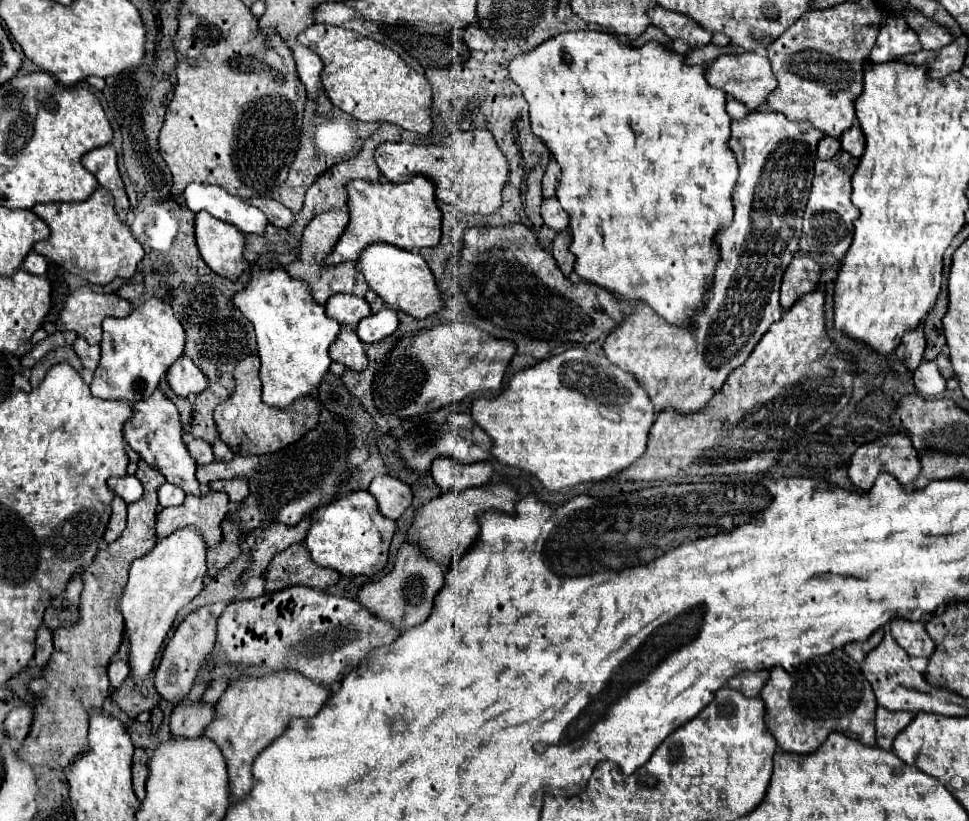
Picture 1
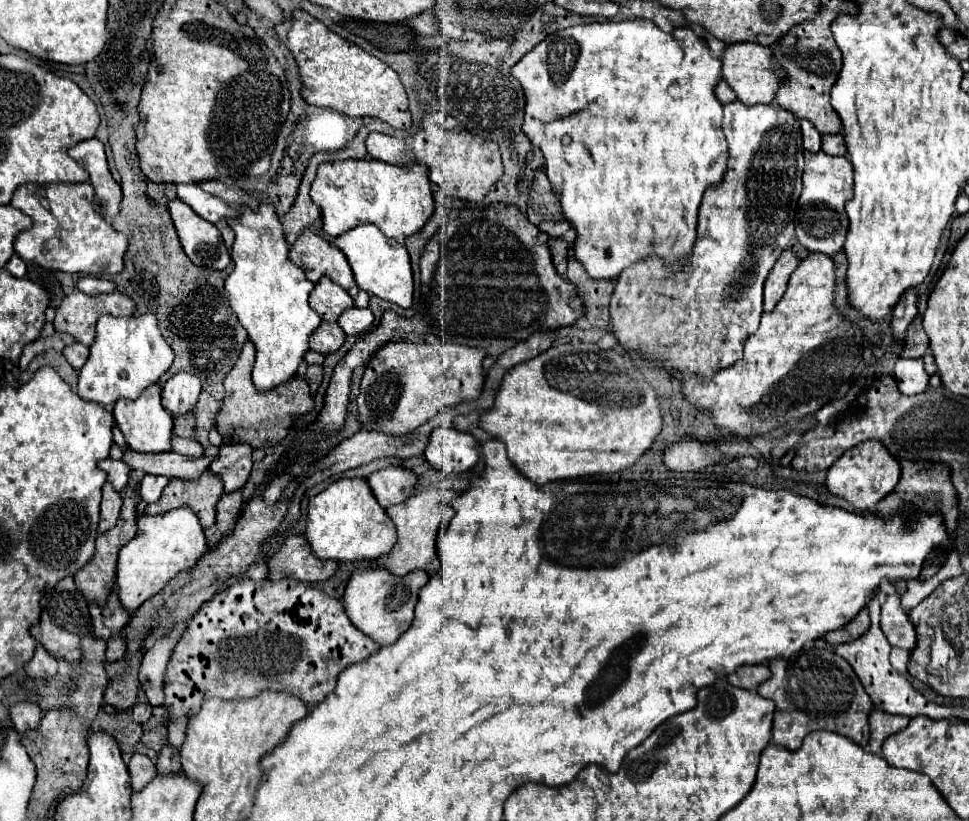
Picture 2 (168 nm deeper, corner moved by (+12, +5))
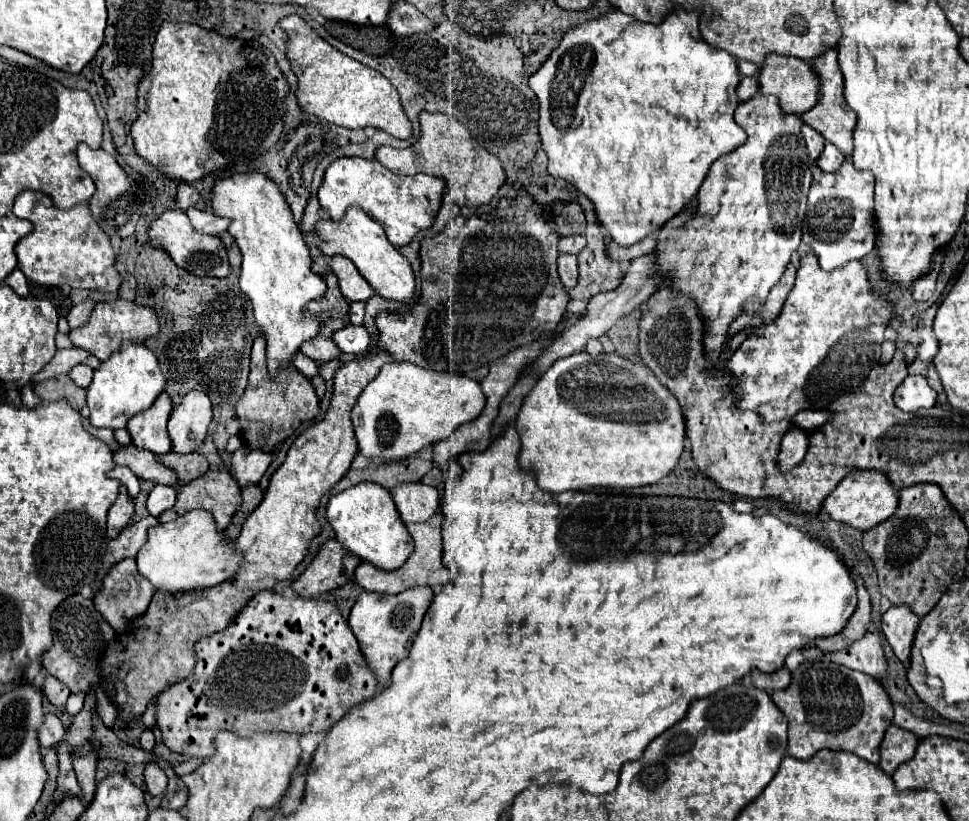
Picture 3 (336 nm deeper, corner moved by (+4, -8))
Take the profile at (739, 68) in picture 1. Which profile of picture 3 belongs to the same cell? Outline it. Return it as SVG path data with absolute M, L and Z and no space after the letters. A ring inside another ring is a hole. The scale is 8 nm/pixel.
M768 54L756 74L756 80L760 84L760 94L776 96L784 114L802 114L802 112L810 110L818 100L820 84L814 78L810 66L798 58L784 58L778 54Z

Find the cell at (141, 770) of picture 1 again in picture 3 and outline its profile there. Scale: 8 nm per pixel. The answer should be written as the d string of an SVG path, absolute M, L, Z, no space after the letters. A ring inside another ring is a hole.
M154 762L148 764L146 770L144 770L144 784L146 784L146 790L148 790L152 796L164 794L164 792L166 792L166 784L168 784L164 770L160 770Z

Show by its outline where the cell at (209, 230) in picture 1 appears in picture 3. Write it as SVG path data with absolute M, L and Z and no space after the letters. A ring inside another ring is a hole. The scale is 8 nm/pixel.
M166 210L158 220L154 220L148 228L148 236L150 236L150 244L152 246L160 246L166 248L168 254L172 256L172 260L196 274L196 276L214 276L214 278L226 278L230 274L230 264L228 264L228 254L226 248L222 244L222 240L218 236L210 236L210 234L200 234L186 212L182 210Z

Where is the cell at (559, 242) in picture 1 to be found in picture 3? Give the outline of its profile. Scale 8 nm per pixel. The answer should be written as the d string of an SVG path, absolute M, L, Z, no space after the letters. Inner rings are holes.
M560 254L558 256L558 274L560 274L560 280L566 286L566 290L576 286L576 282L578 282L578 264L576 264L574 254Z

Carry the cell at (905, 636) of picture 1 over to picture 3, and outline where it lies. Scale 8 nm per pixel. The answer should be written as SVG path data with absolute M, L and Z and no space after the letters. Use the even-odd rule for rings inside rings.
M890 606L890 610L882 616L882 632L888 644L892 646L896 658L902 664L910 662L914 632L918 628L920 618L908 610L908 606Z

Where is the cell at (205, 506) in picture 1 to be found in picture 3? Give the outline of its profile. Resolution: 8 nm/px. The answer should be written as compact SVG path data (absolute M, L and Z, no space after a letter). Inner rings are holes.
M208 470L208 474L196 478L190 484L182 484L178 488L178 500L174 508L160 514L160 522L176 520L178 516L202 508L214 516L216 528L220 532L226 530L232 514L240 506L240 488L236 486L236 480L228 472L220 470Z

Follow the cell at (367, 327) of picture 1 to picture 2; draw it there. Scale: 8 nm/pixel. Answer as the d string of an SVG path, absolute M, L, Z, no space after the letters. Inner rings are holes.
M352 307L348 311L344 311L338 319L338 325L340 329L350 337L354 335L360 335L362 331L366 331L374 321L374 315L370 313L370 309L358 309L358 307Z

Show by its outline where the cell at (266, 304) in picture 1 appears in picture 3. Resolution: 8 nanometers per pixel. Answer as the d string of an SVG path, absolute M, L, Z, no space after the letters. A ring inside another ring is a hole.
M244 174L244 176L230 176L224 180L218 180L212 192L212 210L218 216L226 216L232 220L228 232L234 236L240 252L242 252L242 274L240 274L240 288L250 298L254 306L254 320L256 326L262 330L266 338L266 360L268 360L268 374L276 376L300 350L302 342L312 340L318 330L320 322L314 314L308 312L308 304L314 300L320 300L326 294L326 282L318 274L310 270L312 258L308 254L304 234L292 220L292 212L288 210L288 204L276 184L266 178L264 174Z

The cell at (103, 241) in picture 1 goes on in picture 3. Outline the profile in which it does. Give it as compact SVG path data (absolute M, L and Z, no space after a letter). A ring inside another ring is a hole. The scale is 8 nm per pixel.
M28 190L16 196L12 214L34 224L34 232L16 244L18 268L24 270L28 280L44 286L68 284L72 288L90 288L102 292L116 292L122 286L122 276L114 268L116 252L110 236L100 230L90 214L88 204L76 204L70 210L62 210L54 206L50 196Z

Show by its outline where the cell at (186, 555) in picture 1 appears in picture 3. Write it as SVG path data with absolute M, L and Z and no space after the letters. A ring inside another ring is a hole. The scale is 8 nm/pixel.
M192 510L178 520L150 528L148 542L140 548L136 562L138 572L150 580L154 592L182 594L226 582L238 570L242 558L236 554L232 542L224 542L222 532L216 530L214 518L210 514L204 510Z

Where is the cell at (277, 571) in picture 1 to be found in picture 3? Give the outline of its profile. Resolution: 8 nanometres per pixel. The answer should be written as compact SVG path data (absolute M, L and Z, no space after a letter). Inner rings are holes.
M328 540L290 588L304 598L330 592L344 586L354 576L358 564L360 560L356 560L356 556L348 554L336 540Z

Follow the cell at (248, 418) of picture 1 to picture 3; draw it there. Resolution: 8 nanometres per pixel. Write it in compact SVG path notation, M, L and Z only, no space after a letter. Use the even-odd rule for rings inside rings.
M258 336L252 346L252 362L250 362L250 376L248 386L240 400L236 402L236 416L240 420L240 438L242 444L250 450L276 450L300 422L306 422L318 414L318 396L310 384L310 380L300 374L294 366L280 370L276 378L270 378L266 372L266 342L264 336Z

